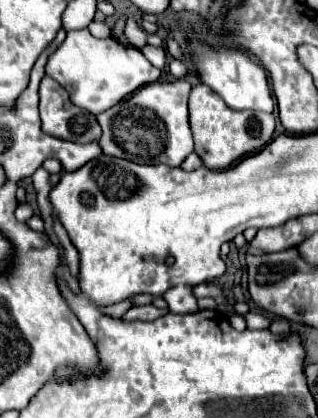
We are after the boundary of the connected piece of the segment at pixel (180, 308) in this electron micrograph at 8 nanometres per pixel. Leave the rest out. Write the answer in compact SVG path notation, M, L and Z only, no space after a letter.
M173 287L165 293L165 301L169 303L169 311L173 313L191 313L197 311L197 301L191 295L191 287Z

